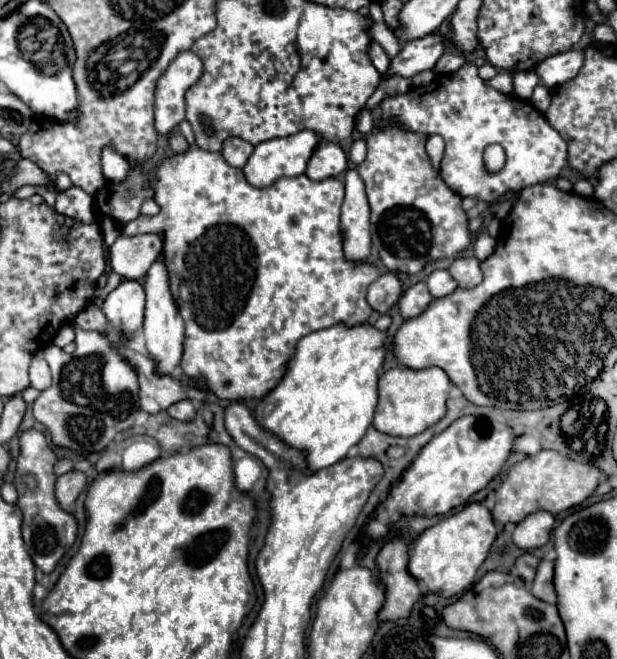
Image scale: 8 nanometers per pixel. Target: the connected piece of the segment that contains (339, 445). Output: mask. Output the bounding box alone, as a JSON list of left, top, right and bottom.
[254,323,386,471]

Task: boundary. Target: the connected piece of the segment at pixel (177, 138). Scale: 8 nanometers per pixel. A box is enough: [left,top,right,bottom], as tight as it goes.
[168,131,188,153]

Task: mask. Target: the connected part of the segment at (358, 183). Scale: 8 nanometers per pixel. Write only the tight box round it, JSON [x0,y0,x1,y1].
[340,169,370,263]

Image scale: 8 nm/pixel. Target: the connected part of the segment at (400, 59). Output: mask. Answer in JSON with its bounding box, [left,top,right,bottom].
[390,35,446,77]

